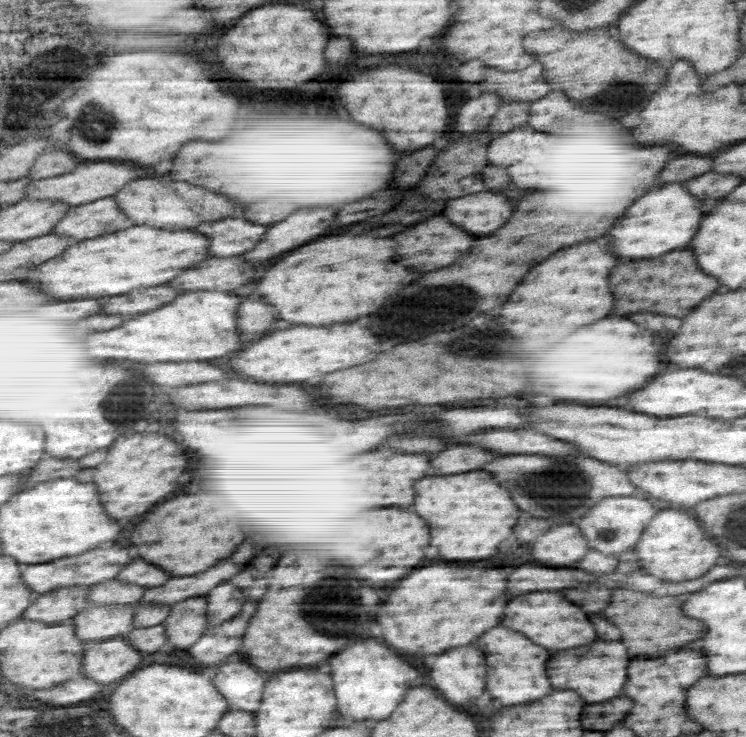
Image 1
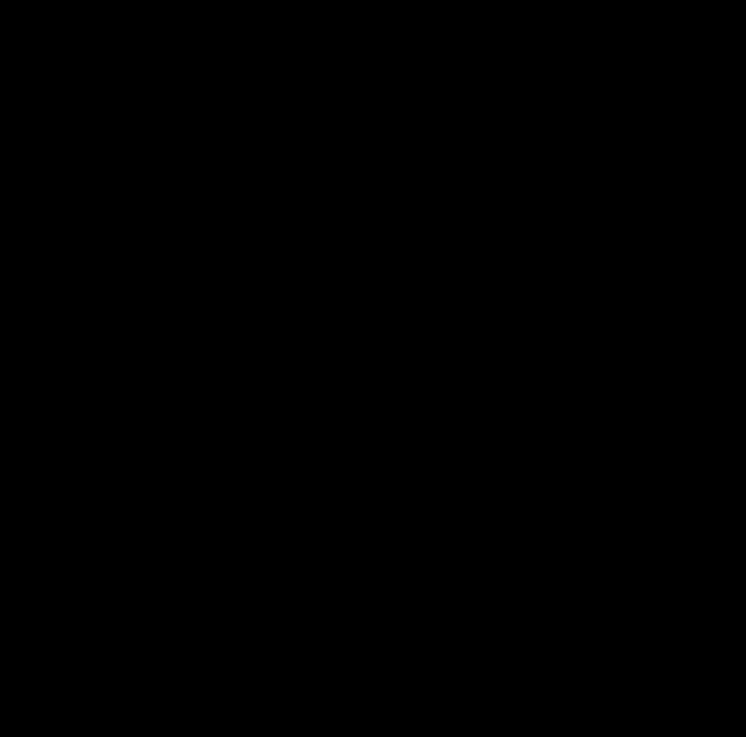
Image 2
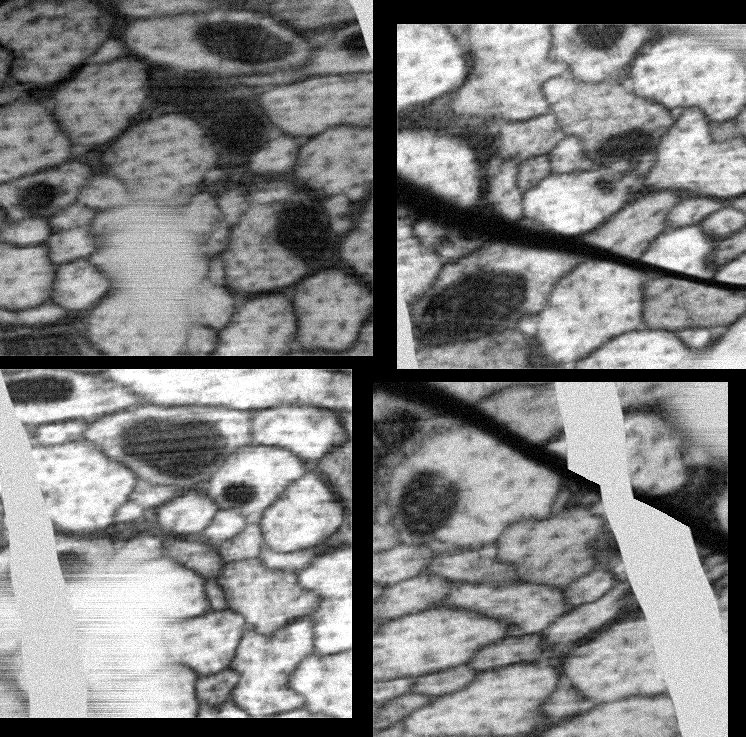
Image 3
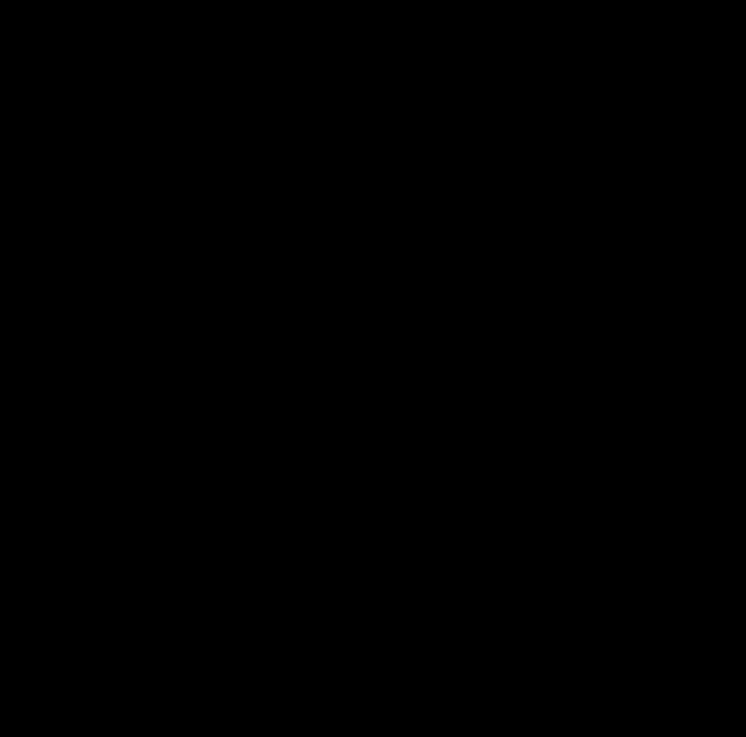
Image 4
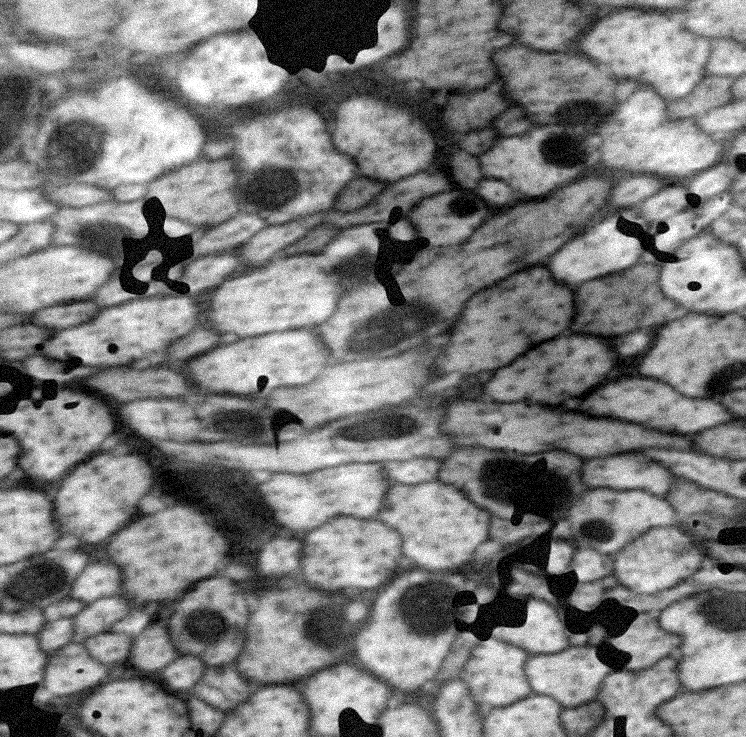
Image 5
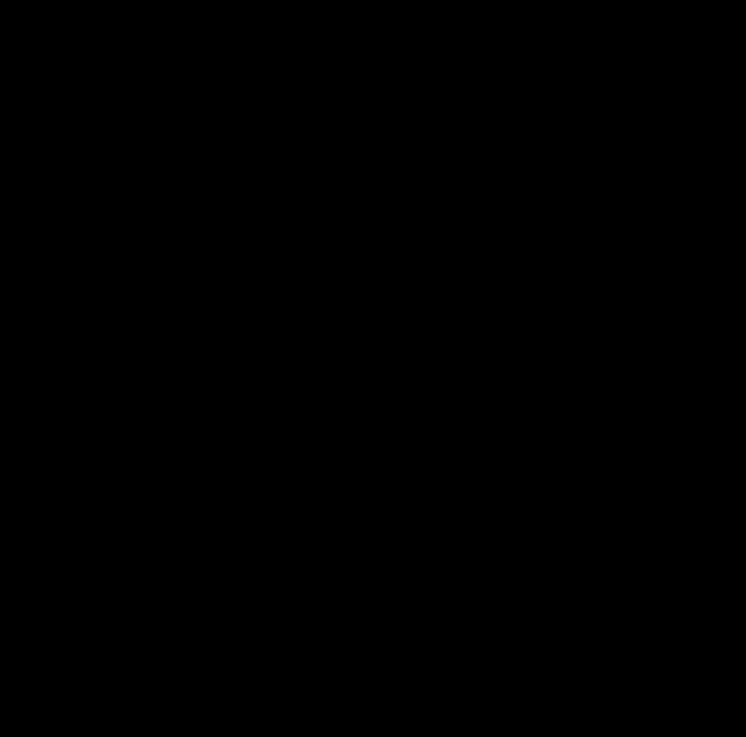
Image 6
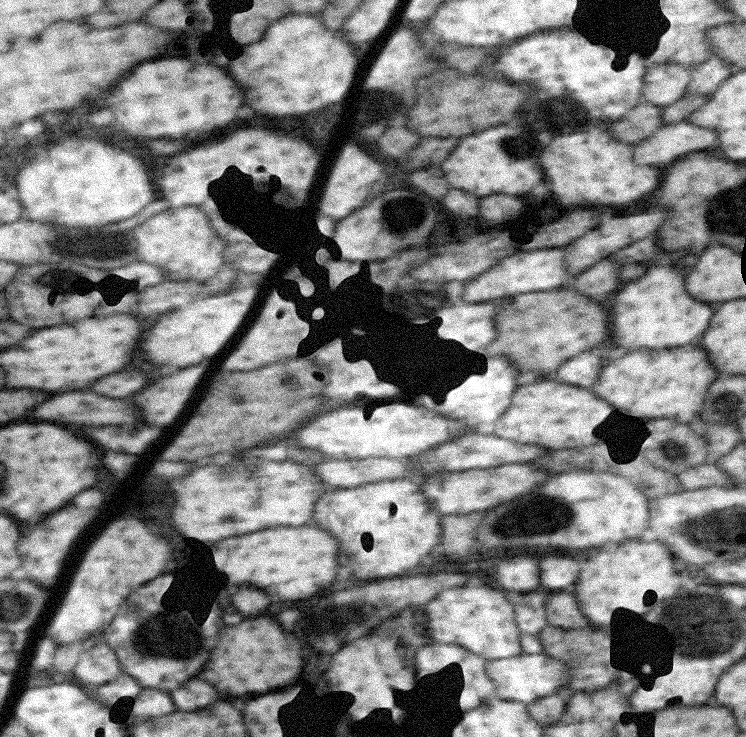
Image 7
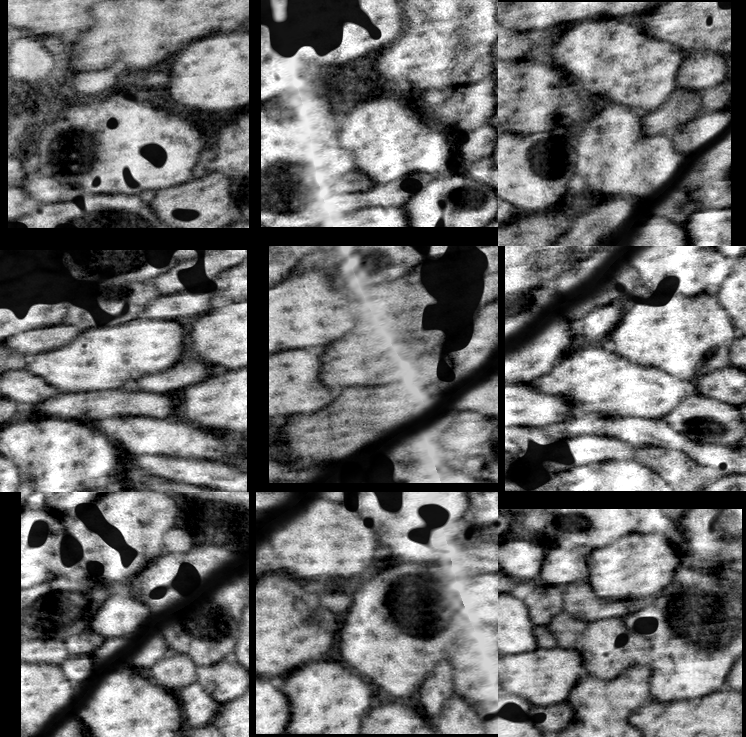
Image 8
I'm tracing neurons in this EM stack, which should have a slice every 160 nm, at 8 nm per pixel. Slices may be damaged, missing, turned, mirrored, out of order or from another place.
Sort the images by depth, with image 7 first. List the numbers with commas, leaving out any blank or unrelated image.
7, 8, 5, 3, 1

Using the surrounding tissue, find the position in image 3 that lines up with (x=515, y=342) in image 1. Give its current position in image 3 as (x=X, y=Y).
(x=571, y=341)

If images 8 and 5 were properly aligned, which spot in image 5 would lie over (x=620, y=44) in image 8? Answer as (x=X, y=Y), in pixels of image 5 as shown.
(x=633, y=45)

